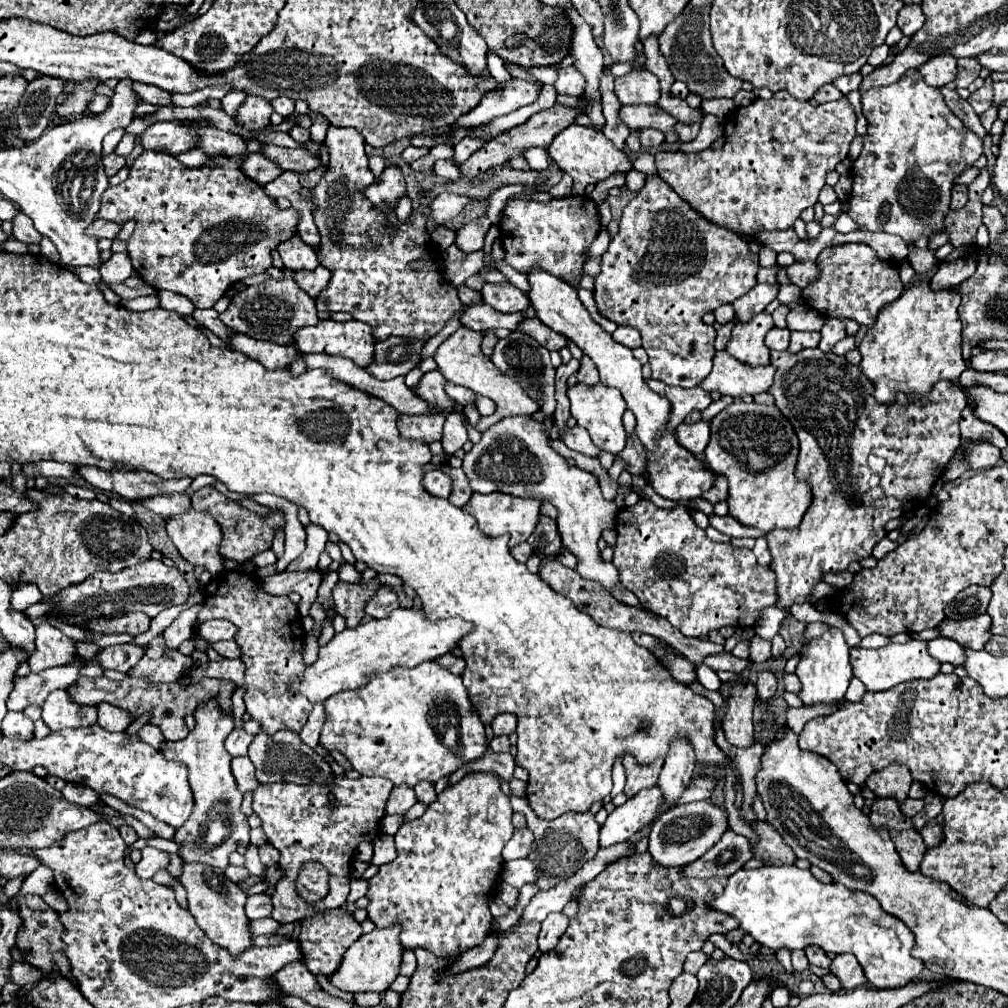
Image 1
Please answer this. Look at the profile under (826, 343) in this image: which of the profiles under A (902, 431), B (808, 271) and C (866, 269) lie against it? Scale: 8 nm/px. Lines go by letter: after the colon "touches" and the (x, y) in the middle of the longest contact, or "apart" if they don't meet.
A: touches (823, 351)
B: apart
C: touches (835, 317)

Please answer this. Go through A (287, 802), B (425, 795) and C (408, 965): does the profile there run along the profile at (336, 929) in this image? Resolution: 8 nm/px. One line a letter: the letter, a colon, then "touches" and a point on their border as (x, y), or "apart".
A: touches (320, 910)
B: apart
C: apart

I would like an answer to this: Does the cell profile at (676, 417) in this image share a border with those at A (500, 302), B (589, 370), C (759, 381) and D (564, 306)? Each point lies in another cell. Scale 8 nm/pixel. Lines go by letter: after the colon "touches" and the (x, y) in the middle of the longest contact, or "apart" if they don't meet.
A: apart
B: apart
C: touches (704, 388)
D: touches (669, 414)

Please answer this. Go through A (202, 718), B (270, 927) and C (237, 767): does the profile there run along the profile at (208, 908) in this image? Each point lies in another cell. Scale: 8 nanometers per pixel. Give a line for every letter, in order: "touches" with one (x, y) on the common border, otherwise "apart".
A: touches (204, 863)
B: touches (249, 928)
C: apart

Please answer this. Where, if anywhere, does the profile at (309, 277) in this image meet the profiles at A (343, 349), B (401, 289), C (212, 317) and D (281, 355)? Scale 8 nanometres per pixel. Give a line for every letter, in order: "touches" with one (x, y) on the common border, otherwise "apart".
A: apart
B: touches (328, 279)
C: apart
D: apart

